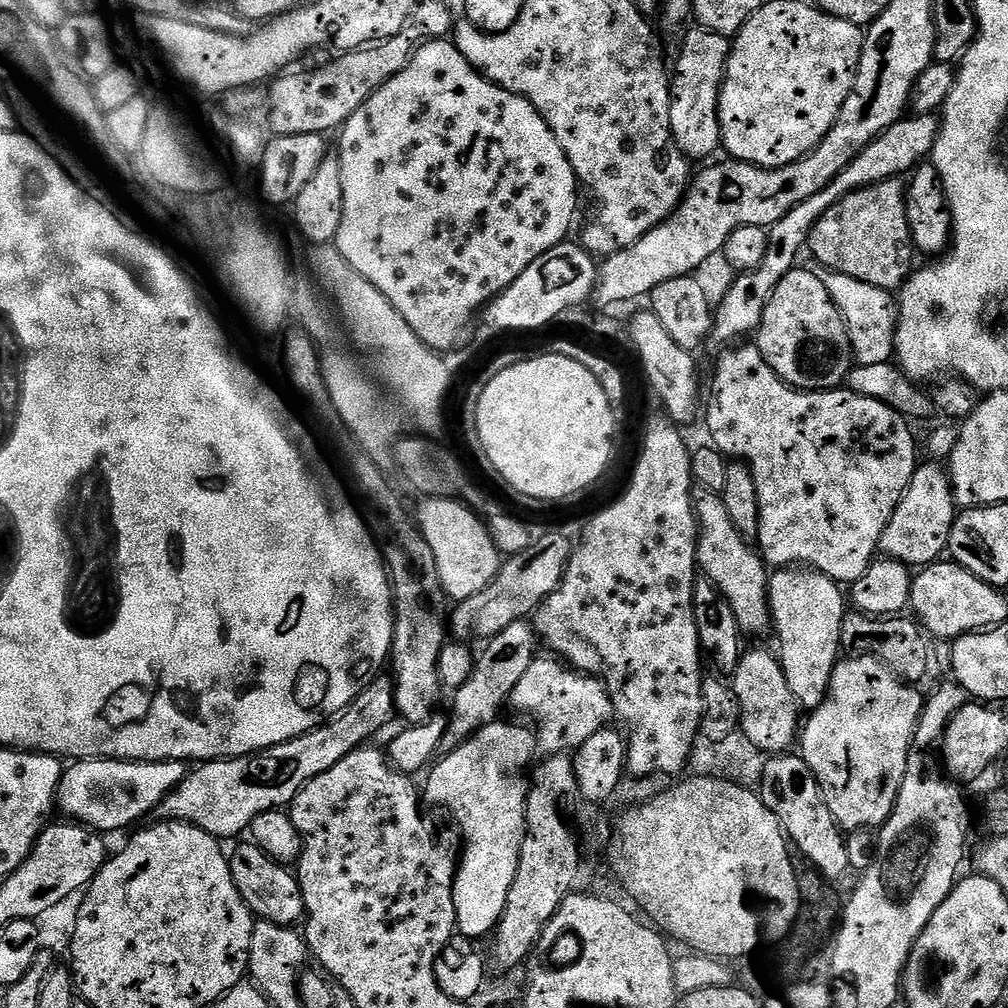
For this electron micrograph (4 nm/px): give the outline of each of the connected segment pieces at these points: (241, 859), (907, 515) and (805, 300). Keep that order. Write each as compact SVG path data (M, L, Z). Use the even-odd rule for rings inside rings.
M245 842L241 848L230 852L228 865L230 878L238 894L242 894L242 902L246 902L257 921L265 920L282 928L290 928L303 921L304 903L300 893L300 881L285 865L277 864L259 846L251 842Z
M921 463L882 534L879 551L887 559L897 560L916 570L937 563L942 552L948 550L950 530L957 515L951 476L941 465L939 468L936 464Z
M797 266L791 272L786 274L786 278L782 278L782 282L778 282L778 286L774 290L774 294L770 298L770 302L766 306L766 310L760 319L760 326L754 336L754 343L760 349L762 358L766 358L766 362L778 373L780 379L785 380L791 388L799 388L801 392L829 392L832 388L841 387L845 383L844 380L848 376L848 371L854 367L854 357L851 339L848 336L847 322L839 312L838 306L831 300L830 294L827 293L826 286L822 284L812 273L808 273L802 266Z

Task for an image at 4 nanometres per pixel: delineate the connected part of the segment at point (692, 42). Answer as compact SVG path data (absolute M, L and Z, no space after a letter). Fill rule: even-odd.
M693 26L684 36L680 57L674 60L674 75L671 77L672 133L689 161L704 160L722 148L720 139L720 91L724 85L724 72L732 53L732 40L712 32L709 28Z

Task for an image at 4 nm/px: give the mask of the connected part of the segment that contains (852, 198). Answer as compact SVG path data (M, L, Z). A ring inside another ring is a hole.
M894 179L859 188L830 206L808 235L810 256L829 270L850 275L870 286L887 290L903 288L914 271L914 245L908 228L906 188L900 183Z

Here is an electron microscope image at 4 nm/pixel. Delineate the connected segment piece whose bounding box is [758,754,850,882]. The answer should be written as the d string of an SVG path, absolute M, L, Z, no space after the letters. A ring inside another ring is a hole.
M776 754L767 761L758 785L759 798L768 807L770 814L778 818L785 837L794 845L795 851L800 851L821 876L836 882L850 868L845 833L836 824L834 814L830 814L824 795L803 755L792 755Z

